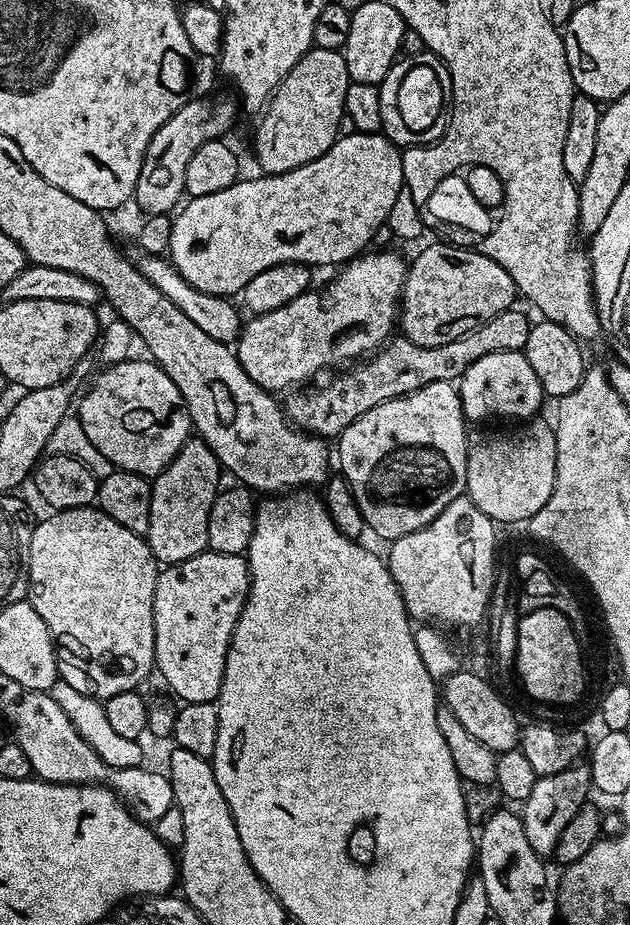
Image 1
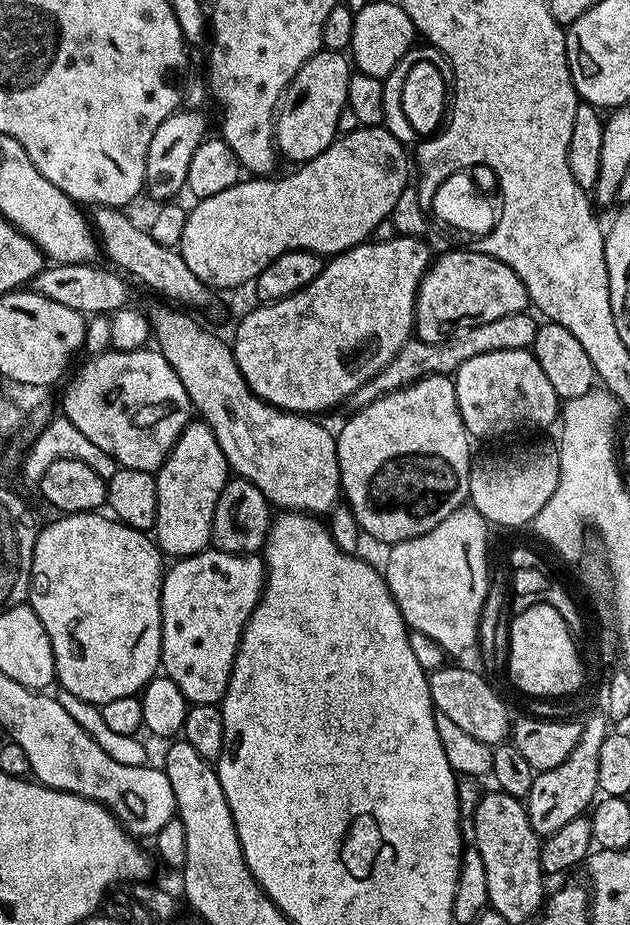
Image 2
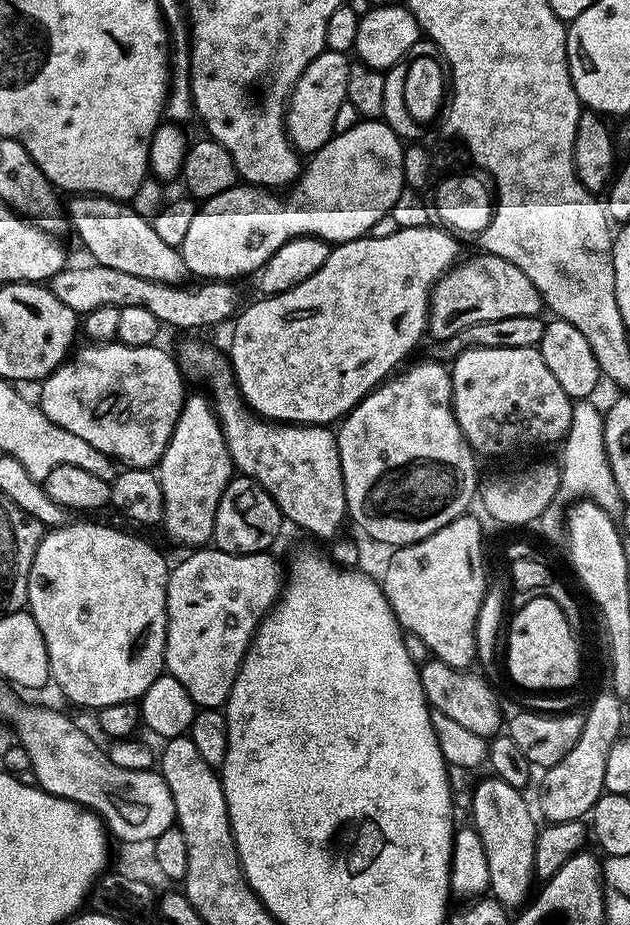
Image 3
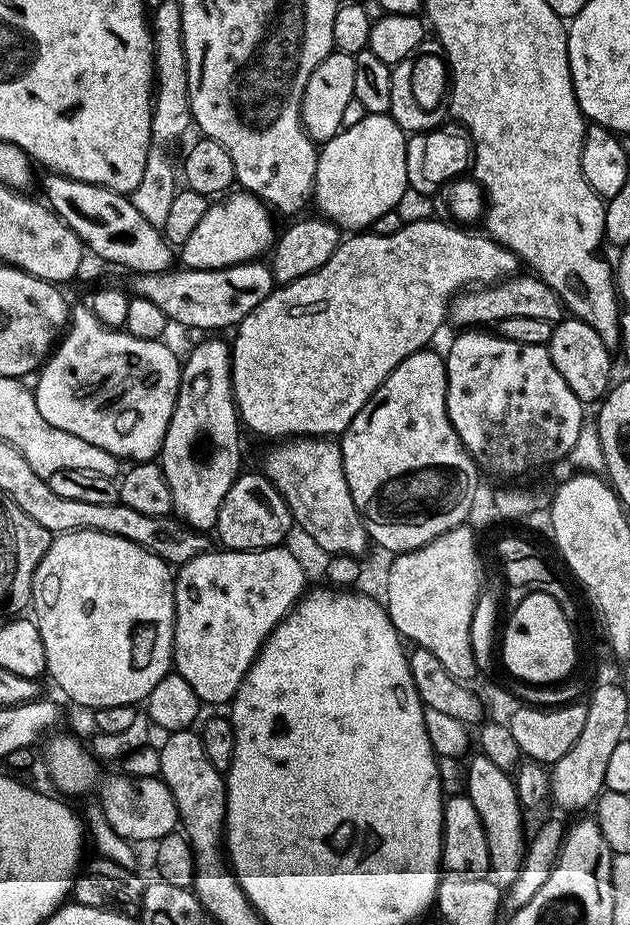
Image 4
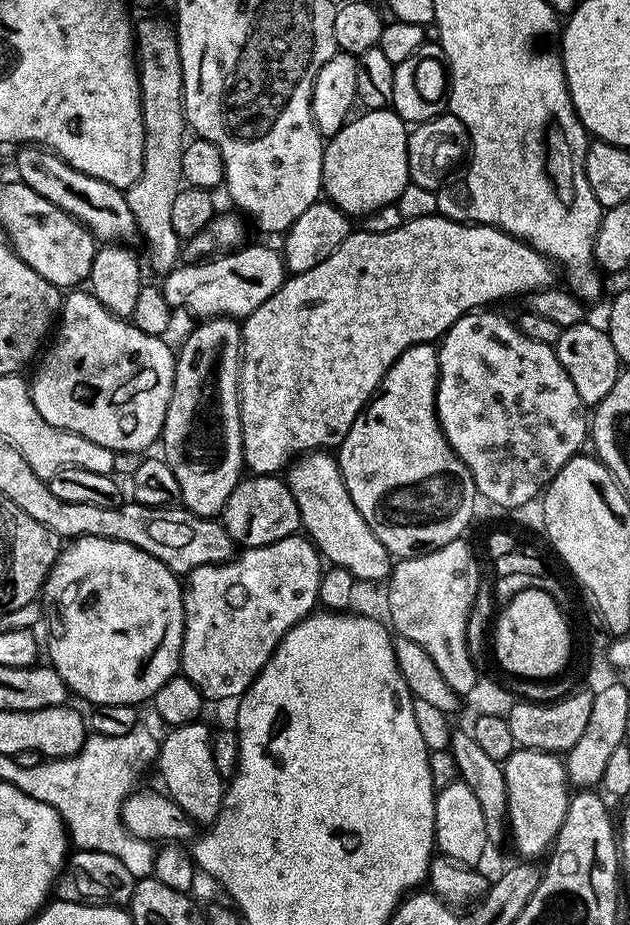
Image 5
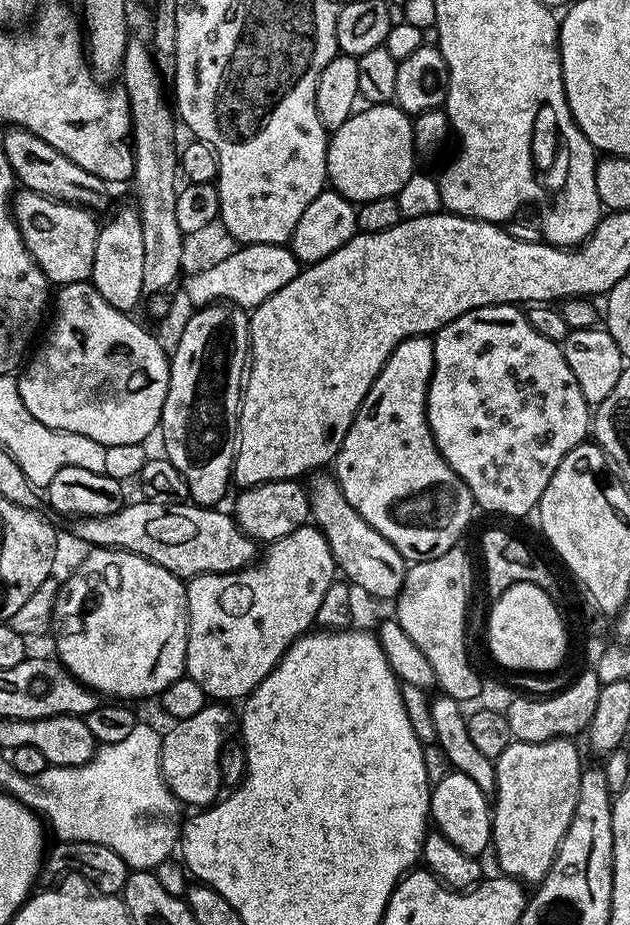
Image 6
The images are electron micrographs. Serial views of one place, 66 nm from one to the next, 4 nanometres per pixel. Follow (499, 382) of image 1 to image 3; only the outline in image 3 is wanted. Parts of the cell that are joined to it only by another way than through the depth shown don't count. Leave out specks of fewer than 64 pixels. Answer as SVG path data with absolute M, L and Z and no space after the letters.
M539 347L519 348L466 348L450 364L452 378L452 412L458 426L472 447L473 453L484 456L508 456L519 448L535 444L559 445L570 430L574 401L558 386L554 374L542 362Z

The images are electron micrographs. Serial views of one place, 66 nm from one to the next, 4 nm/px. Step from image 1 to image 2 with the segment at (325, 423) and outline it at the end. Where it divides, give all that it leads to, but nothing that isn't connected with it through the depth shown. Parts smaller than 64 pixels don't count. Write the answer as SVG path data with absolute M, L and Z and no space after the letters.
M525 310L518 314L506 314L506 318L494 318L494 322L486 322L482 326L467 328L457 336L442 342L422 342L410 338L380 373L371 376L358 391L353 393L350 397L351 403L356 403L357 409L365 408L370 406L370 402L427 376L452 376L460 369L462 362L470 362L470 358L478 358L478 354L490 354L494 350L531 349L539 329L537 317L531 311Z

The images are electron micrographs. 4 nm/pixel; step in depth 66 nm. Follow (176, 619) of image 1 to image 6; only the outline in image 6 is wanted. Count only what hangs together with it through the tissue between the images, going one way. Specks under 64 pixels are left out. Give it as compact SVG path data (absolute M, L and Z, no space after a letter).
M311 523L294 530L294 534L286 534L286 538L271 541L267 548L265 556L263 553L255 563L241 568L239 572L206 572L187 581L188 641L184 670L213 701L240 702L251 696L254 689L276 668L286 649L316 624L322 597L337 579L338 569L330 542L326 542L323 532Z

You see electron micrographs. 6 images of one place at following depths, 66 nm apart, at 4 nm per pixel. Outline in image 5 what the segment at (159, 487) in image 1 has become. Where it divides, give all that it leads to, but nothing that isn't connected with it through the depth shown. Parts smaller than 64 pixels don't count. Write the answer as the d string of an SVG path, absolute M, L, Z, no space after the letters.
M213 316L195 326L175 353L176 373L162 433L163 459L178 478L180 504L199 516L216 518L245 471L240 429L242 328L231 316Z

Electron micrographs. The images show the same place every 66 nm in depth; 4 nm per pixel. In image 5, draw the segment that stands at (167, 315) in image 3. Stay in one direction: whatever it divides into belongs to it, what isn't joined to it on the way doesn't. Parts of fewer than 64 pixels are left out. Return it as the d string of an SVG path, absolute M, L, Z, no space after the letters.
M250 244L225 251L215 258L188 262L192 264L181 263L163 273L162 291L170 308L185 308L190 315L196 316L197 321L211 320L213 316L243 318L258 310L266 298L273 296L283 286L286 269L283 255L277 249L275 252L264 244Z

